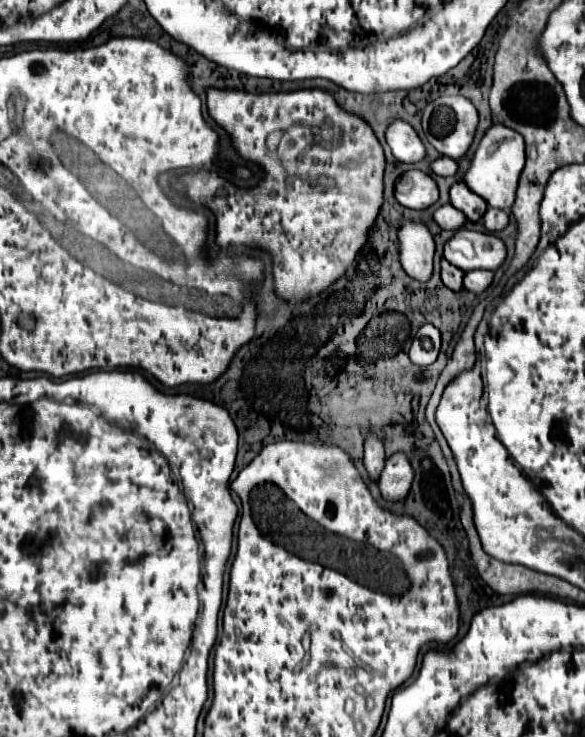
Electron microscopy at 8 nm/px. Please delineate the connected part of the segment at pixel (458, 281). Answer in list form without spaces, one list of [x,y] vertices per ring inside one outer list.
[[[442,260],[442,262],[440,262],[440,276],[442,276],[442,282],[444,282],[450,290],[460,290],[460,288],[462,288],[464,272],[458,270],[456,266],[452,266],[448,260]]]

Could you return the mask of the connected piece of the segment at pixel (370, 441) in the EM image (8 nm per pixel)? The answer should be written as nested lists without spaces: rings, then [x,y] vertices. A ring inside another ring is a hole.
[[[368,434],[364,442],[364,466],[372,478],[380,476],[380,470],[384,468],[384,446],[382,440],[376,438],[376,434]]]

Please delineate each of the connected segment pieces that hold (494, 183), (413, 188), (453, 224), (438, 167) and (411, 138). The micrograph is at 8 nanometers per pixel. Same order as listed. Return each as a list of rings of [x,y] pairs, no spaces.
[[[492,124],[484,132],[484,136],[482,136],[472,160],[470,160],[470,166],[464,174],[464,184],[474,194],[484,198],[492,208],[508,210],[514,202],[516,184],[518,184],[522,168],[524,168],[524,138],[508,126]]]
[[[420,170],[404,172],[394,186],[396,200],[412,210],[424,210],[438,200],[438,188],[430,174]]]
[[[444,204],[434,212],[434,220],[442,230],[458,230],[466,222],[464,214],[456,210],[452,204]]]
[[[442,156],[442,158],[436,158],[432,164],[430,164],[430,170],[434,172],[434,174],[438,174],[438,176],[454,176],[456,174],[456,162],[452,160],[452,158],[446,158],[446,156]]]
[[[396,118],[388,126],[386,142],[388,142],[394,158],[400,160],[400,162],[418,162],[418,160],[424,158],[422,140],[418,138],[416,130],[408,122],[404,122],[400,118]]]

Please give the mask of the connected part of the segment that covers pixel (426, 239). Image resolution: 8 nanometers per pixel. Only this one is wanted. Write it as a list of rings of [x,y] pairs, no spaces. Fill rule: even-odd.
[[[404,220],[398,228],[398,256],[404,272],[420,282],[432,274],[434,240],[420,220]]]

